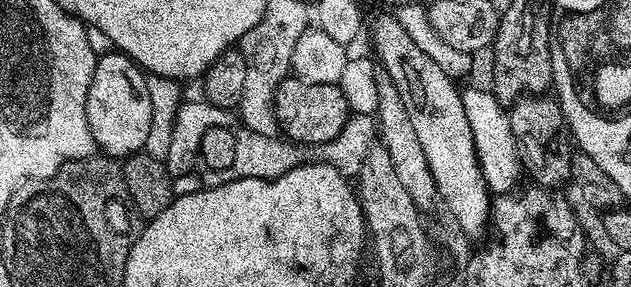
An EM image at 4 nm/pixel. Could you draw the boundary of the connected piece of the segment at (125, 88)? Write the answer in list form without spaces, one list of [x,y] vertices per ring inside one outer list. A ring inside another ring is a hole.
[[[111,51],[97,57],[95,74],[87,90],[87,126],[91,126],[91,138],[95,138],[98,149],[112,158],[134,156],[144,149],[147,133],[151,130],[151,94],[147,94],[146,73],[129,56]]]

